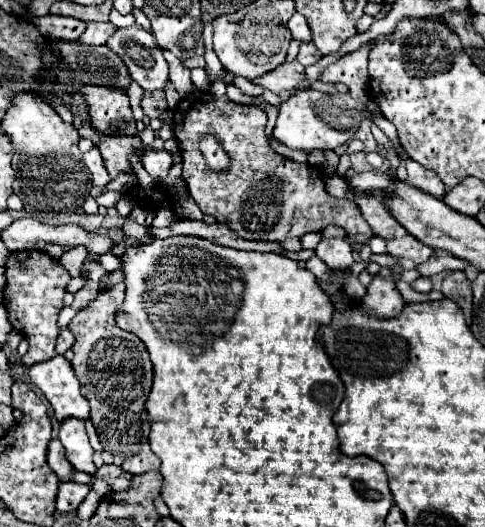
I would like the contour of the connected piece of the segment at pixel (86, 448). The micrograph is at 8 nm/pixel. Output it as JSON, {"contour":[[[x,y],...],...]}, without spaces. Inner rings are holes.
{"contour":[[[69,419],[67,423],[61,425],[59,441],[65,447],[65,457],[73,465],[73,469],[95,477],[97,467],[93,463],[93,449],[89,445],[85,425],[79,423],[77,419]]]}

